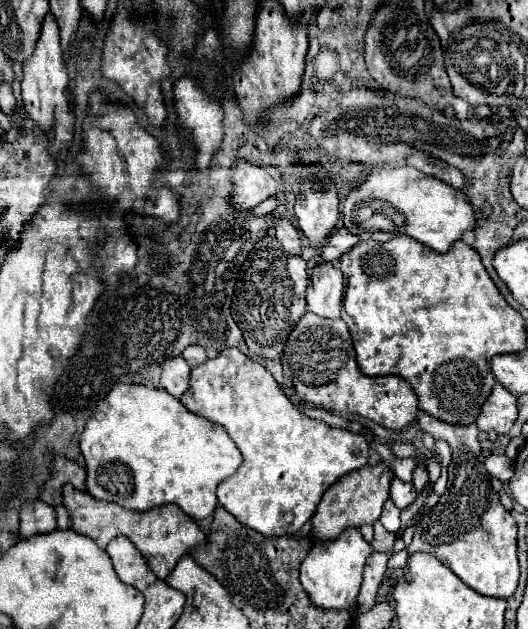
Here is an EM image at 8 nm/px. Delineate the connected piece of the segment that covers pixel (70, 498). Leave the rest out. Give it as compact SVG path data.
M72 484L62 486L62 500L70 514L70 528L74 532L90 536L102 550L108 546L108 542L112 538L116 538L120 534L128 536L130 542L146 558L146 562L150 564L154 574L162 580L170 574L170 570L176 566L176 562L188 554L188 548L204 542L202 530L176 504L164 504L160 508L152 508L146 512L134 512L134 510L120 508L114 502L96 500L88 492L80 492Z

